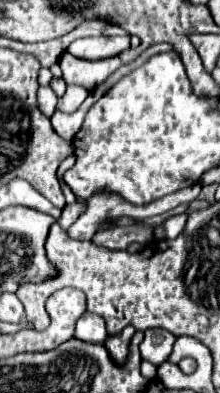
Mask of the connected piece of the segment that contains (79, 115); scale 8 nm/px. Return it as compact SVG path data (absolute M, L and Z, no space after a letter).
M130 62L128 66L122 66L122 70L114 72L102 86L98 86L96 90L92 90L92 92L88 94L88 98L82 102L82 106L80 106L74 114L64 114L62 110L56 110L54 116L50 118L50 120L52 120L52 126L54 126L54 130L56 130L56 134L58 134L60 138L64 138L64 140L72 140L72 138L76 136L76 132L80 130L82 120L84 120L86 112L90 110L90 106L92 106L98 98L102 98L102 96L104 96L120 78L122 78L122 76L130 74L130 72L136 70L136 68L138 68L136 62Z

